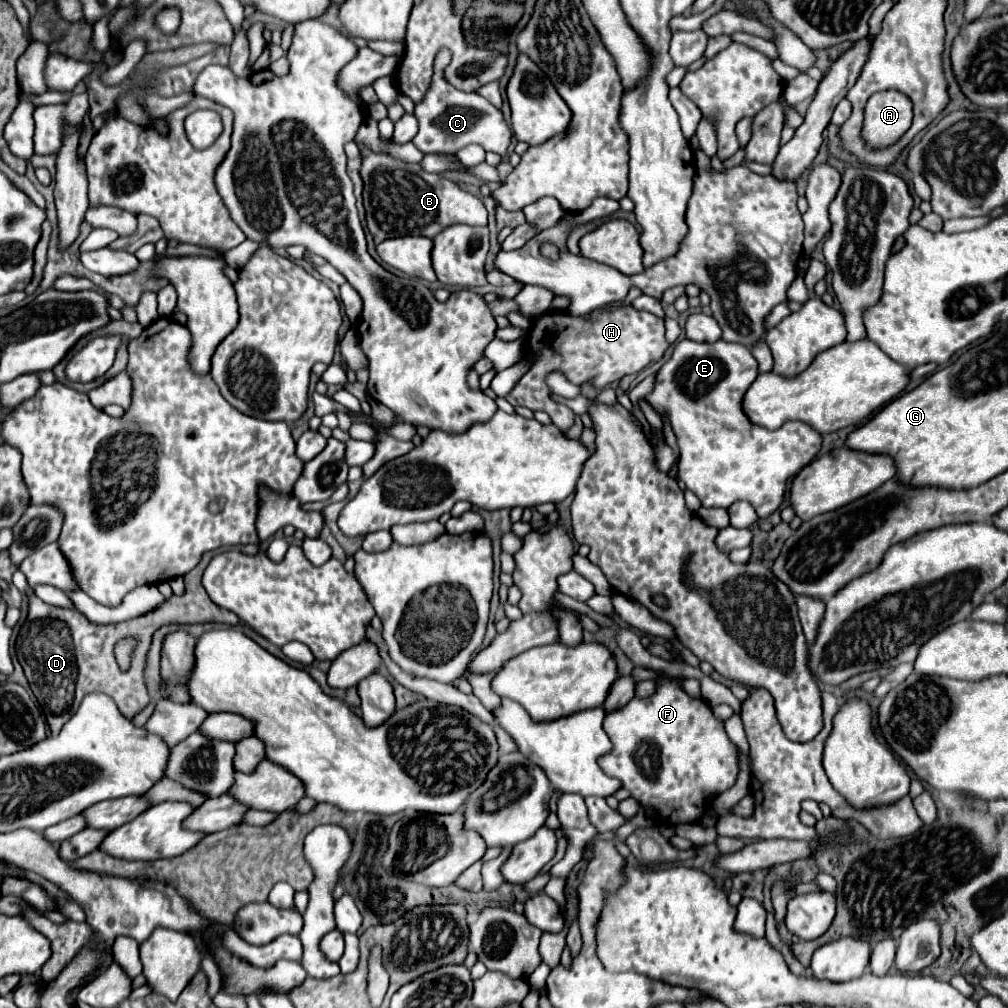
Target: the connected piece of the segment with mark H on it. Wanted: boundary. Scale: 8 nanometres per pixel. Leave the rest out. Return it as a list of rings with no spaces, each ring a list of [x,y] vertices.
[[[612,308],[611,311],[592,312],[590,318],[574,318],[564,312],[550,312],[536,318],[534,328],[530,330],[528,350],[534,358],[532,368],[520,378],[518,390],[512,390],[505,399],[512,406],[526,406],[530,410],[544,410],[552,422],[566,432],[574,422],[574,412],[562,404],[554,404],[550,400],[550,390],[544,382],[550,370],[560,370],[572,384],[582,384],[592,380],[596,386],[606,386],[610,382],[618,382],[622,376],[642,370],[646,364],[656,362],[668,348],[664,340],[664,320],[650,314],[626,308]]]

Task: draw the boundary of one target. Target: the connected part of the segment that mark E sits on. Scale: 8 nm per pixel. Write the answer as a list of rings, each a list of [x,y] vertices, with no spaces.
[[[684,338],[676,342],[672,356],[658,370],[656,386],[646,400],[660,412],[660,416],[668,412],[680,448],[678,480],[682,480],[686,488],[700,498],[702,506],[730,508],[734,502],[746,500],[754,506],[758,516],[766,518],[782,504],[788,480],[796,476],[808,462],[812,462],[814,454],[820,450],[822,438],[802,422],[786,422],[778,430],[766,430],[750,424],[740,408],[740,400],[756,376],[758,362],[742,344],[728,344],[726,340],[694,342]]]

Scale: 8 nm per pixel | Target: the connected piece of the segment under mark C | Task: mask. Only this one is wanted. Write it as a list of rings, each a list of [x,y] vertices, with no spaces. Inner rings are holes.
[[[443,48],[438,52],[434,61],[434,76],[430,90],[426,92],[424,100],[416,104],[414,116],[418,118],[420,130],[414,136],[414,144],[424,154],[456,154],[468,144],[478,144],[486,152],[492,150],[500,156],[506,154],[506,148],[510,146],[512,132],[504,120],[504,114],[492,106],[488,100],[484,100],[480,94],[466,94],[462,90],[456,90],[444,80],[444,68],[450,63],[451,52]]]

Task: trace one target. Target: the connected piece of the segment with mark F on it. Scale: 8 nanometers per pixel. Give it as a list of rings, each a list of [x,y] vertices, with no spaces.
[[[660,674],[656,678],[658,688],[650,698],[632,698],[622,710],[606,714],[604,732],[612,742],[612,750],[598,760],[600,768],[608,776],[618,778],[632,798],[636,798],[644,808],[656,812],[658,822],[670,826],[700,822],[708,812],[710,800],[732,788],[740,772],[738,746],[728,738],[724,724],[712,714],[708,702],[684,694],[682,682],[682,676],[672,678]]]

